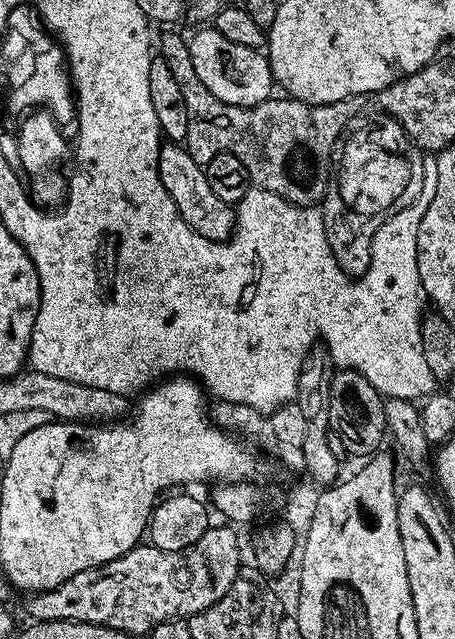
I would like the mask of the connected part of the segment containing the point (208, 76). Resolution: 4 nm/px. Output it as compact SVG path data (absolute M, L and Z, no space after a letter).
M204 26L196 30L188 40L188 49L194 62L194 74L202 78L202 86L206 86L206 90L210 90L214 98L227 104L249 108L261 104L273 95L272 68L263 51L230 42L230 38L226 38L226 34L222 34L214 26Z

